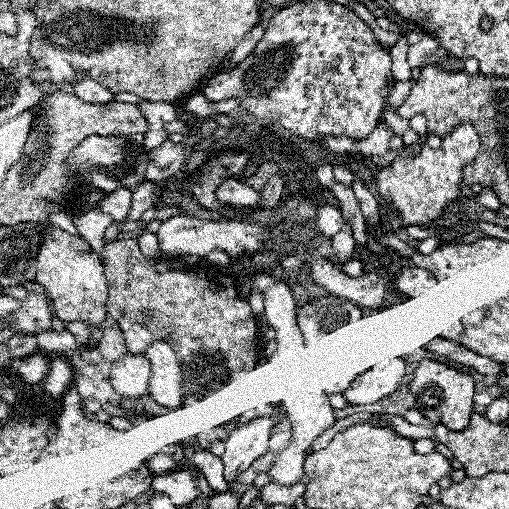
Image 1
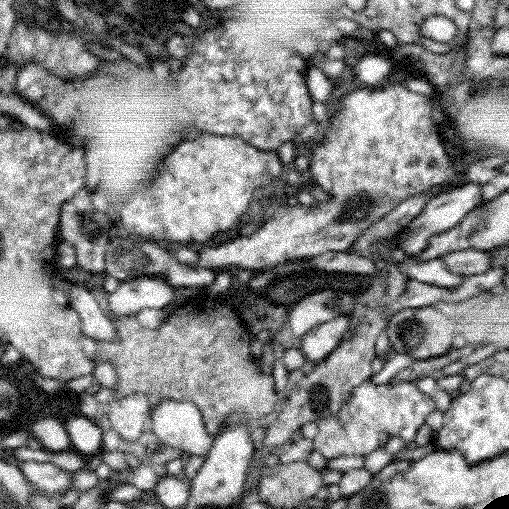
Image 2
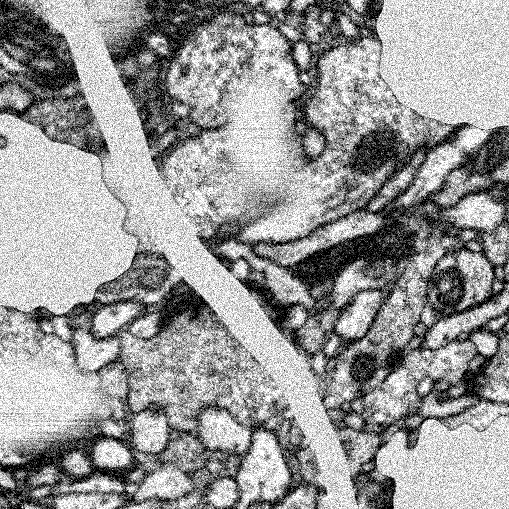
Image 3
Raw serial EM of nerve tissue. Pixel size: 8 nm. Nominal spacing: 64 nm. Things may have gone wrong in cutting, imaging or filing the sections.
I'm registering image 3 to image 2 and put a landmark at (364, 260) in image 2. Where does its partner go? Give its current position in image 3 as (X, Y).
(391, 213)

